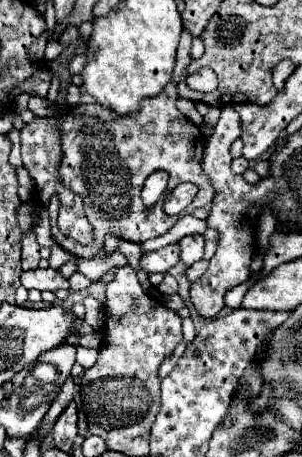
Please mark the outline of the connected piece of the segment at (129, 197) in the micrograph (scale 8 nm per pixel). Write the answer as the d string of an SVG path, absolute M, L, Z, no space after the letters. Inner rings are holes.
M65 27L65 31L59 37L59 43L65 45L63 53L51 61L53 73L61 79L61 89L57 97L57 111L53 119L59 121L59 137L61 137L61 165L59 165L59 181L69 187L73 193L77 193L83 199L85 215L95 231L95 245L85 247L71 237L65 237L57 227L57 211L59 211L59 197L51 197L49 201L49 217L51 217L51 233L57 245L61 245L65 251L81 257L91 259L95 253L103 249L103 237L115 235L115 237L159 237L167 233L177 221L179 215L167 215L163 211L163 199L157 201L153 209L147 209L141 201L141 189L145 179L157 171L163 169L169 173L169 191L173 191L181 183L195 183L199 187L197 197L193 199L193 209L185 209L185 213L193 213L195 209L207 207L213 201L213 187L203 175L201 169L201 157L207 139L203 137L201 129L189 121L179 109L177 109L177 83L185 75L187 65L191 63L191 33L183 29L181 43L177 49L177 63L173 71L173 79L167 83L167 87L143 101L141 109L131 115L119 115L103 105L67 105L67 89L71 85L71 73L69 63L77 55L77 49L85 49L87 39L81 37L77 27Z

